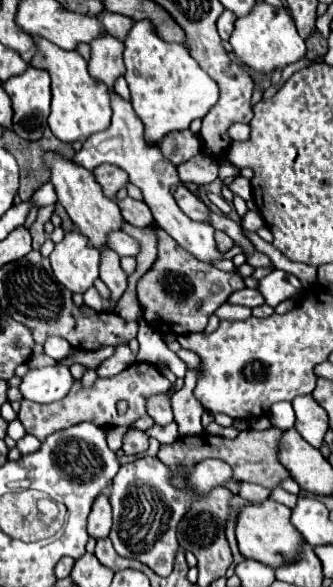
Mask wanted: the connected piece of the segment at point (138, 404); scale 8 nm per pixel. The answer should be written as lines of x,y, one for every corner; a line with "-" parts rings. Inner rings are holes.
134,363
134,365
130,365
128,369
124,369
116,377
110,377
110,379
98,377
90,387
82,387
80,381
74,381
70,393
62,401
56,401
56,403
50,403
50,405
22,401
18,417
20,417
26,433
38,437
40,441
44,441
54,431
68,429
68,427
78,425
82,421
90,421
90,423
94,423
98,427
130,425
136,419
140,419
140,417
146,415
146,399
150,395
168,391
168,387
170,387
170,381
160,371
156,371
154,365
-
118,401
126,401
128,403
126,413
118,413
118,407
116,407

